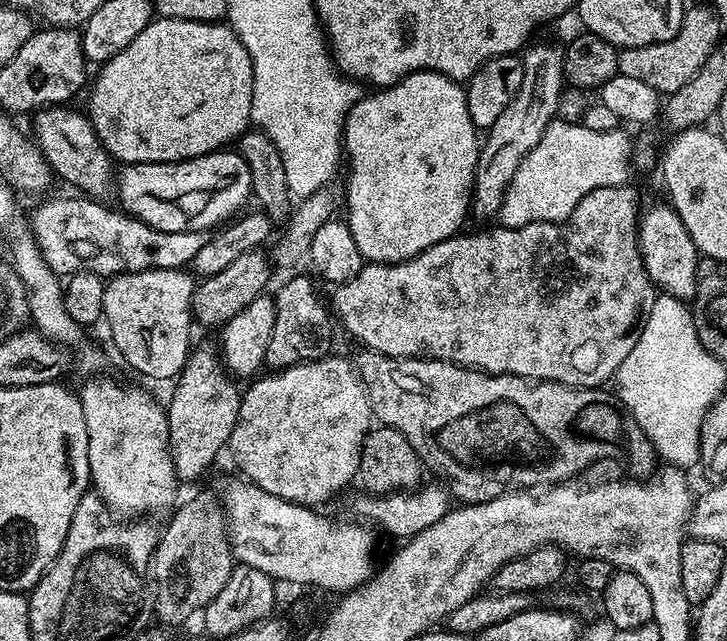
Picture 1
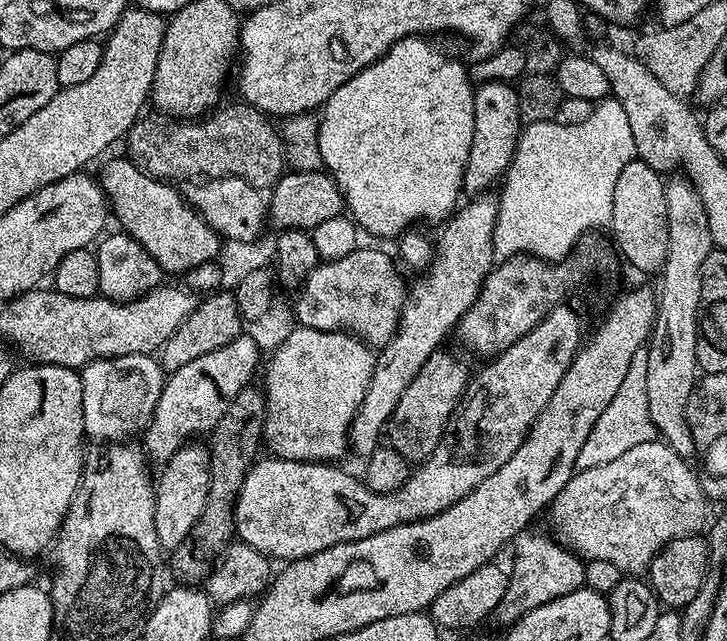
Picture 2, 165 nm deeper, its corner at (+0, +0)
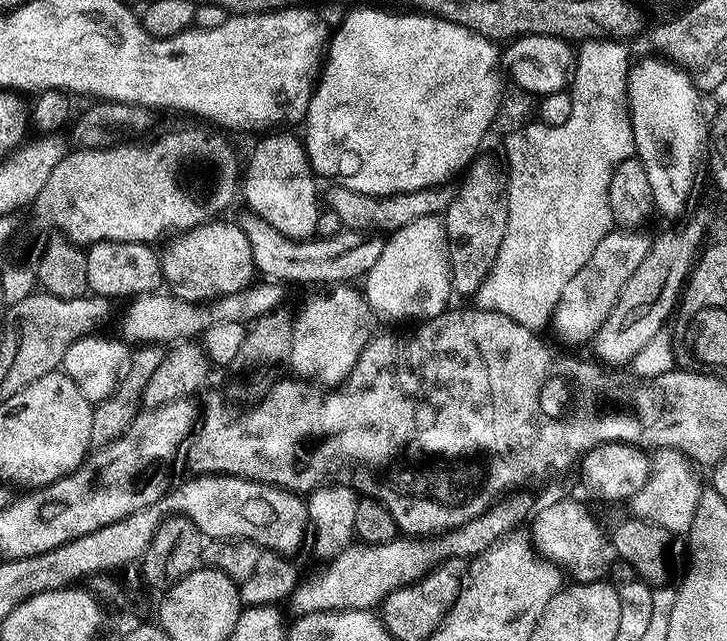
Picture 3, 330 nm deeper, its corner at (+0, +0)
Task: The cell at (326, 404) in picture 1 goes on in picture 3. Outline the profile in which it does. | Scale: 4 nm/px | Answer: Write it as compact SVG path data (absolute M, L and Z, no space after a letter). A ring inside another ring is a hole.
M336 286L325 292L328 292L325 296L314 297L300 313L295 313L290 368L305 381L317 380L320 386L339 386L347 380L362 350L372 340L374 317L372 307L359 287Z

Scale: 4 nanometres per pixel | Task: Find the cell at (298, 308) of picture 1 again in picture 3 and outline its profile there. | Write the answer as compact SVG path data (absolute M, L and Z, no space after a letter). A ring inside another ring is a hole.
M272 130L267 134L261 135L264 136L260 141L257 142L256 145L252 148L252 153L248 156L248 164L246 160L246 167L242 172L242 200L244 196L244 200L249 209L258 214L258 218L262 218L266 222L270 222L270 226L274 226L274 230L278 230L278 234L286 234L286 238L290 238L291 240L298 241L306 241L313 239L316 236L316 227L318 226L318 218L320 217L320 213L322 211L322 200L316 197L316 183L318 183L317 177L314 175L312 171L312 164L308 161L308 151L304 149L304 141L301 139L299 135L291 136L291 131L288 130Z

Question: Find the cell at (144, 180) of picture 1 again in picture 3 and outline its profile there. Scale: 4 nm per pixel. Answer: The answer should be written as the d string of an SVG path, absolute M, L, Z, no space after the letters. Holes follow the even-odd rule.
M244 210L238 217L238 223L242 234L246 234L246 242L250 242L255 271L259 275L261 272L264 275L261 277L272 282L298 280L304 284L328 284L324 286L356 282L368 275L374 262L378 262L378 254L382 254L384 249L384 240L379 235L351 230L303 242L291 240L286 238L286 234L278 234L278 230L270 226L270 222L258 218L258 214L251 210Z

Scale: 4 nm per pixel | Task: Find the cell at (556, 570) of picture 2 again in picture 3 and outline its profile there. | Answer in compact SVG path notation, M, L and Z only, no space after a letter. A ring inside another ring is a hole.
M571 496L550 502L537 510L529 534L536 554L579 584L592 584L603 579L611 571L613 562L619 559L611 537L588 510L585 503Z

